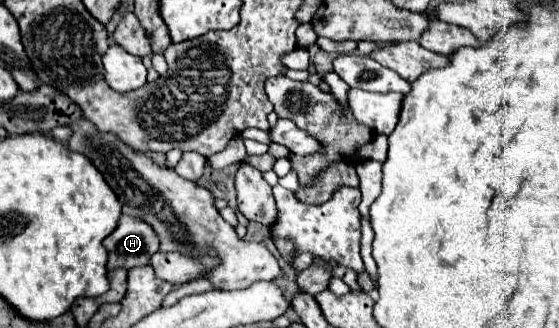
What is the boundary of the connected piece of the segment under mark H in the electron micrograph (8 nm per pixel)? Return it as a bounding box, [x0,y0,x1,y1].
[104,216,158,268]

